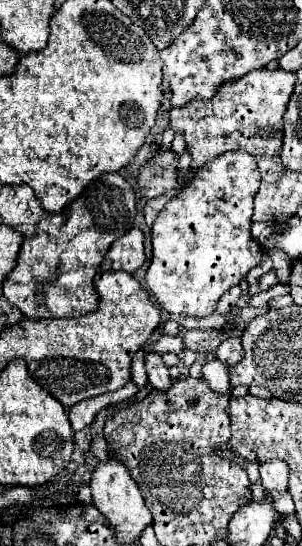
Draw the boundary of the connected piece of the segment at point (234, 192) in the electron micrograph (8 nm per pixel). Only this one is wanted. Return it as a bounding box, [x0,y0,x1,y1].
[146,151,264,317]

